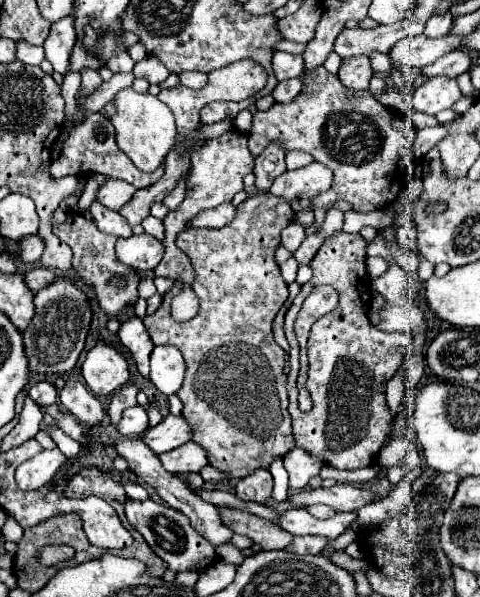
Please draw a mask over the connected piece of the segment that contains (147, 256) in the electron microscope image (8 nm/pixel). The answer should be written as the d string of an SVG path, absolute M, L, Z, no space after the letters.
M131 235L129 239L117 239L115 243L117 259L137 271L151 271L159 257L163 257L161 241L155 241L151 235Z

